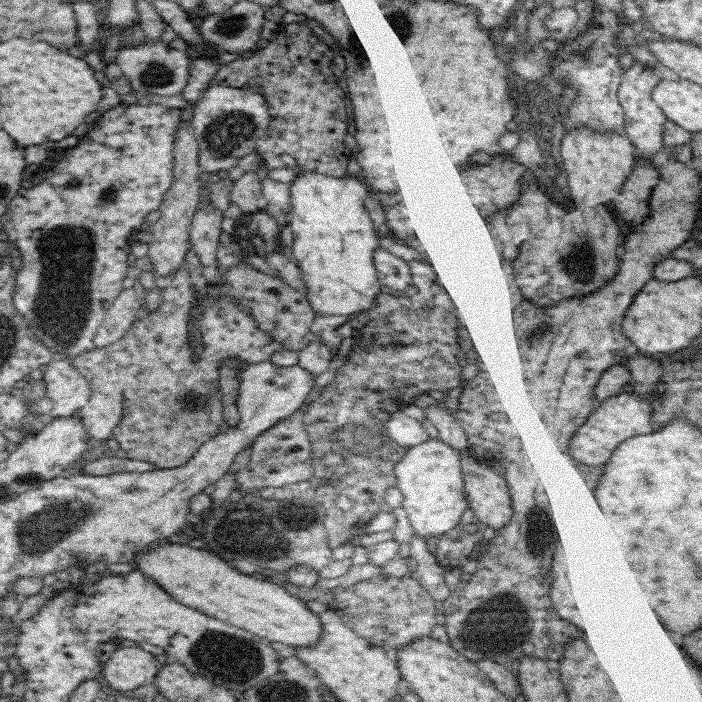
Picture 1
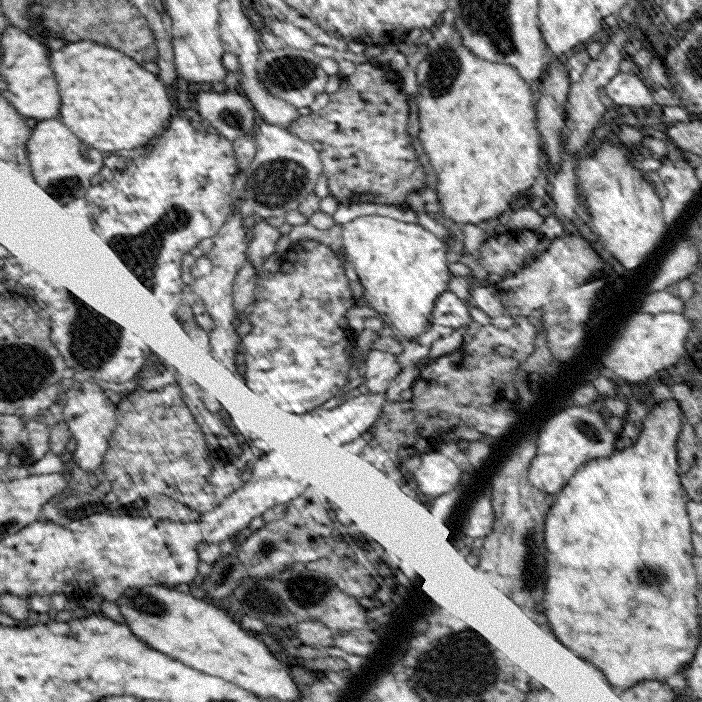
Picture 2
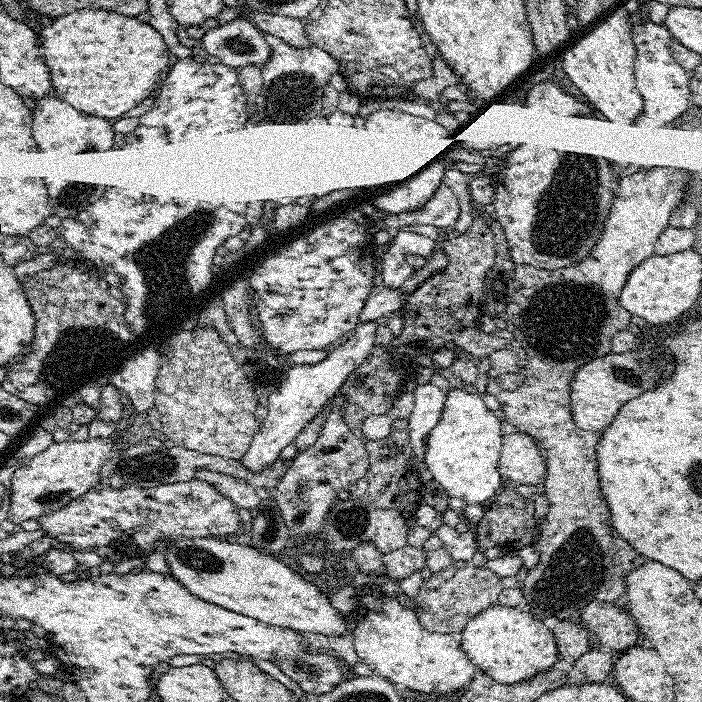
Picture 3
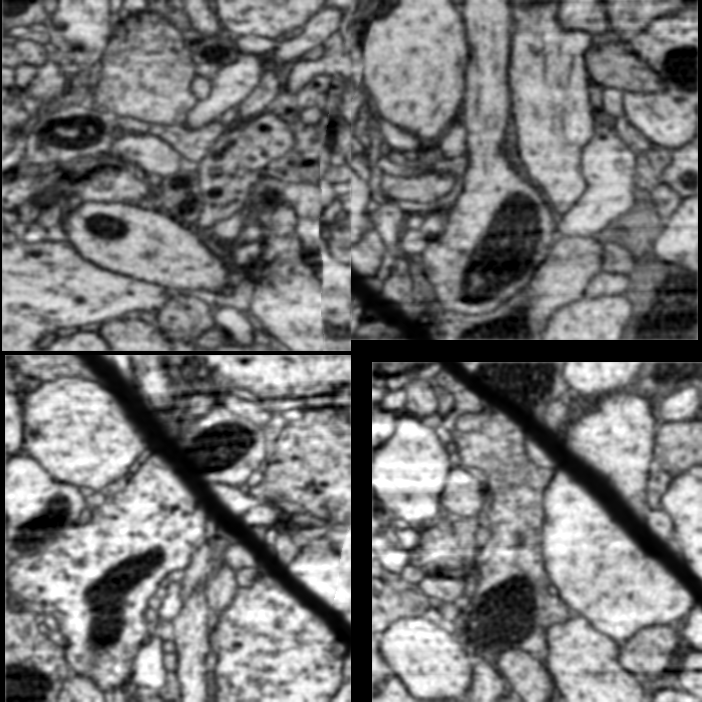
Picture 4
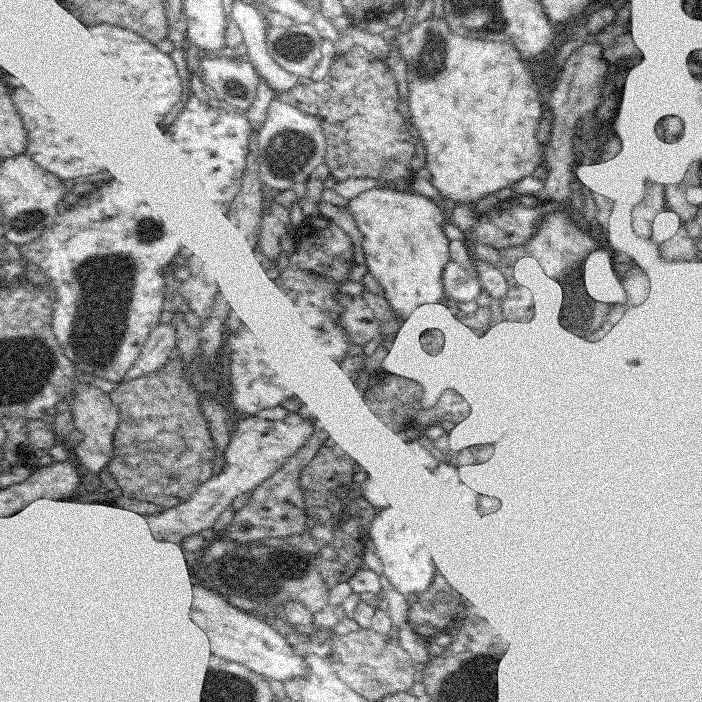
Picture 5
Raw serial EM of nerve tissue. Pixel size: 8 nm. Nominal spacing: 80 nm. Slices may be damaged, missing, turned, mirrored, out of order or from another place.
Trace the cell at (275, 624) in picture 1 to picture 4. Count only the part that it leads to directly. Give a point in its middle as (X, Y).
(140, 243)

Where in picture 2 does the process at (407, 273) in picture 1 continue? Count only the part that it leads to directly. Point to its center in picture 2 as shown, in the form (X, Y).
(451, 313)

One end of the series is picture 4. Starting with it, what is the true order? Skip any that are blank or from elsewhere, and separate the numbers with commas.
4, 3, 2, 5, 1

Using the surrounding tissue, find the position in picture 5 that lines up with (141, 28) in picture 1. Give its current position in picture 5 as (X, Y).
(218, 34)

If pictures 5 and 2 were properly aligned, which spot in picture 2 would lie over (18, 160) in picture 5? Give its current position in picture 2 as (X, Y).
(52, 130)

